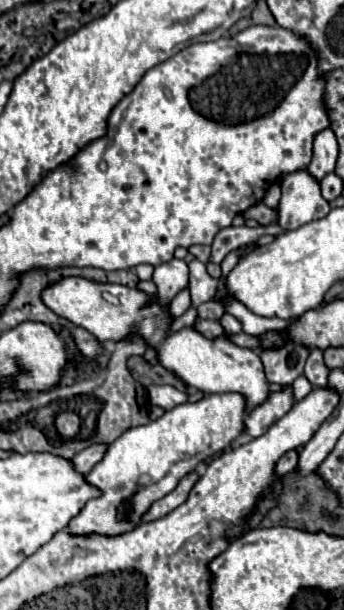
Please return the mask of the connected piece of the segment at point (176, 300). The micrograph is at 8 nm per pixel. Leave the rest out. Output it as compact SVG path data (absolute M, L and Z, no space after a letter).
M185 288L181 292L179 292L175 297L173 297L173 301L171 301L171 305L169 307L173 307L173 315L181 315L181 311L187 311L191 306L191 297L189 288Z

